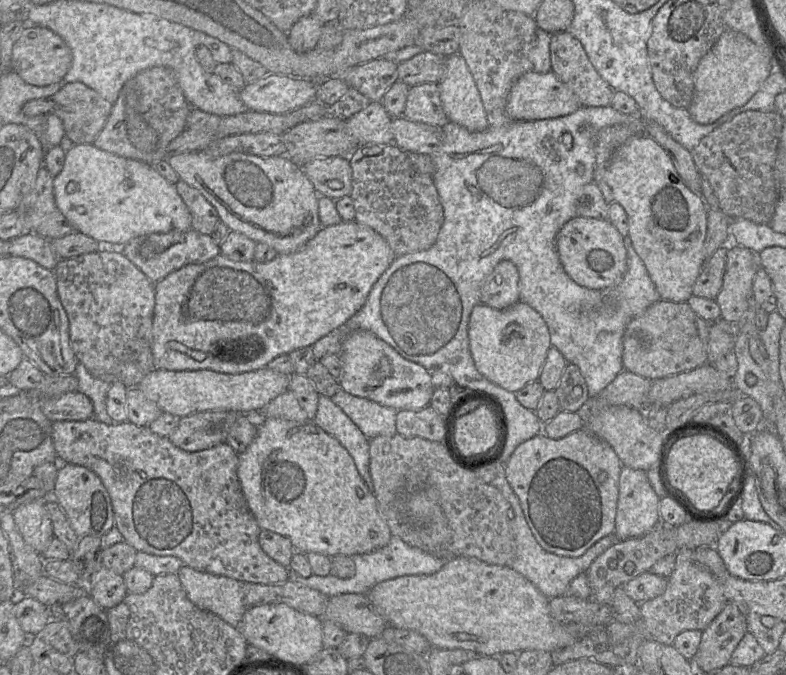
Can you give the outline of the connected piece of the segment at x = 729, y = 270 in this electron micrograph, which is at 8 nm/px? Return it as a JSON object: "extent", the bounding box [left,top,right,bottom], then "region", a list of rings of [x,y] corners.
{"extent":[715,246,759,323],"region":[[[732,246],[727,250],[723,284],[715,298],[721,318],[738,323],[748,308],[753,279],[759,269],[757,254],[751,250]]]}

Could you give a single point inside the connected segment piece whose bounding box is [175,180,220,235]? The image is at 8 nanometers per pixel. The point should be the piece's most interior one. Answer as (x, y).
(204, 218)

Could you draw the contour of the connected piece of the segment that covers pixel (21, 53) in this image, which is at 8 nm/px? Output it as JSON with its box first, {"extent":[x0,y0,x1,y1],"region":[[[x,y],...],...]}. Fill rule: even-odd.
{"extent":[10,22,72,86],"region":[[[26,22],[26,26],[14,42],[10,69],[31,85],[48,86],[60,81],[67,74],[72,61],[72,51],[59,35],[49,28]]]}

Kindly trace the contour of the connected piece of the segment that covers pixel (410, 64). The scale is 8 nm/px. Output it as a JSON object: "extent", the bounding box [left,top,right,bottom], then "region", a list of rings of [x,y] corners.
{"extent":[398,52,445,87],"region":[[[422,52],[398,64],[398,81],[409,87],[424,84],[439,84],[443,77],[445,57],[432,52]]]}

